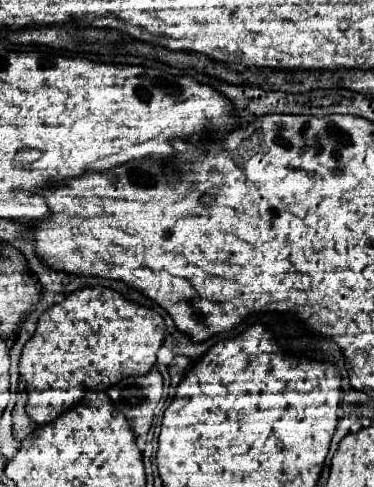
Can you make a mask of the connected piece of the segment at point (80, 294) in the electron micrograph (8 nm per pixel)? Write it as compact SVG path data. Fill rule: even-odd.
M95 286L69 294L61 304L41 314L33 338L25 344L19 372L27 384L27 414L35 424L49 424L69 408L81 404L85 392L105 392L127 376L143 376L155 366L155 354L165 336L165 322L153 308L137 306L119 292Z

